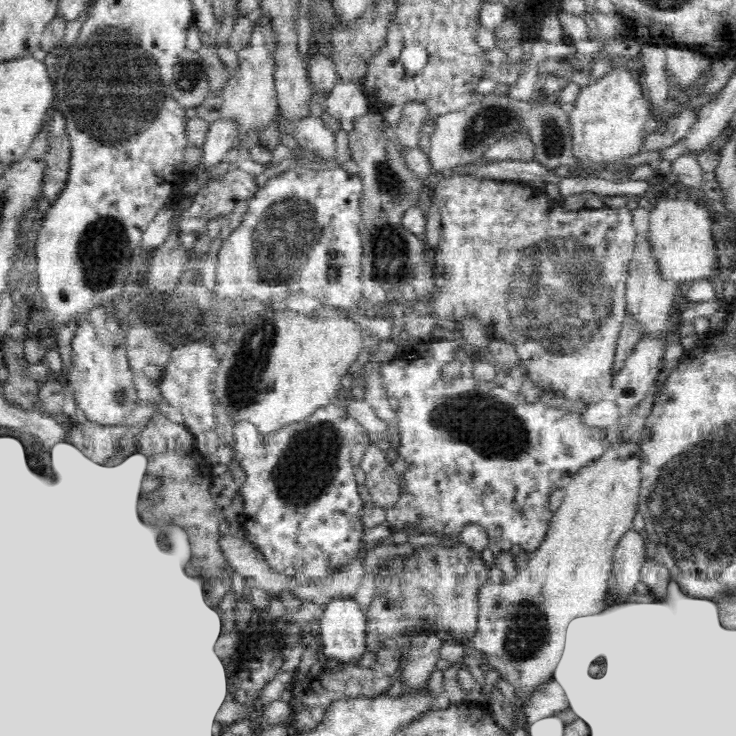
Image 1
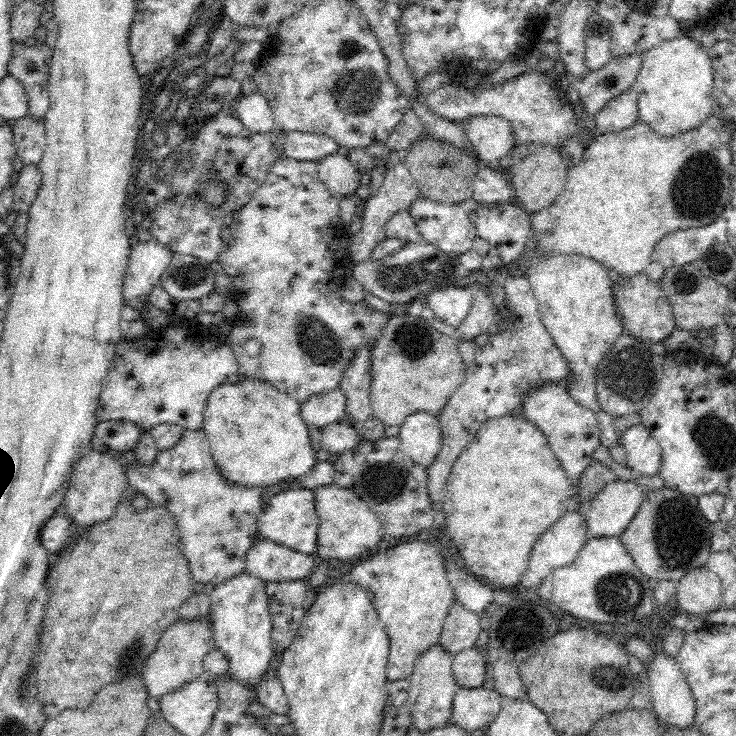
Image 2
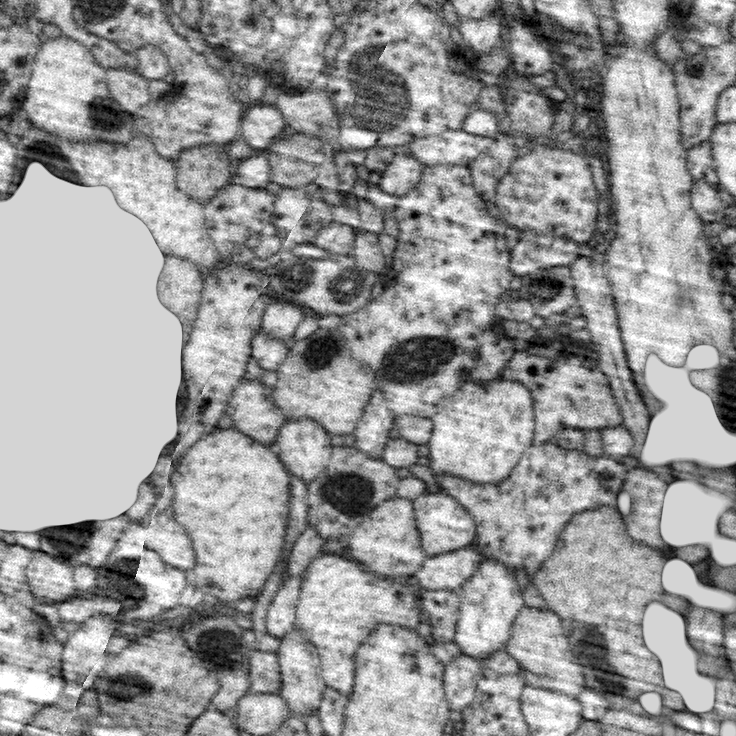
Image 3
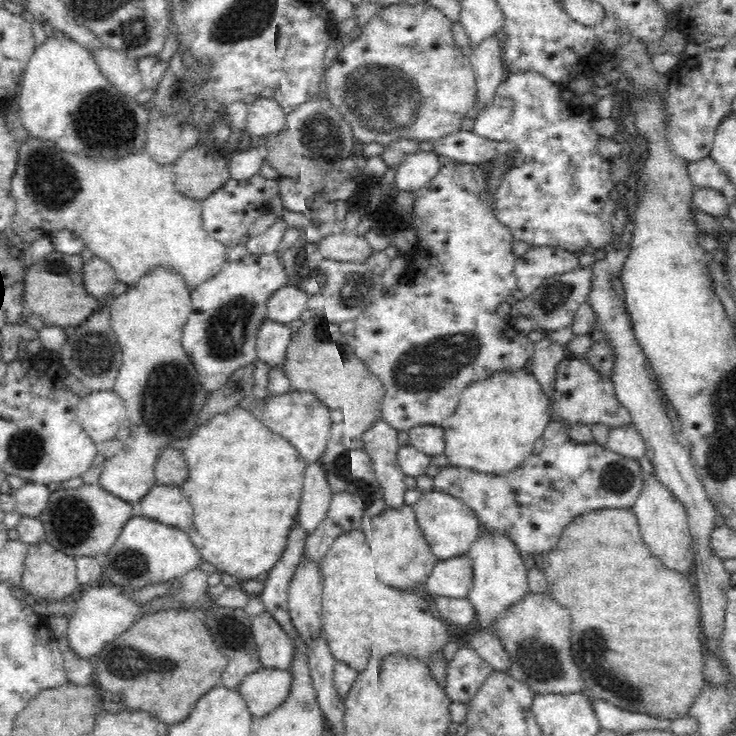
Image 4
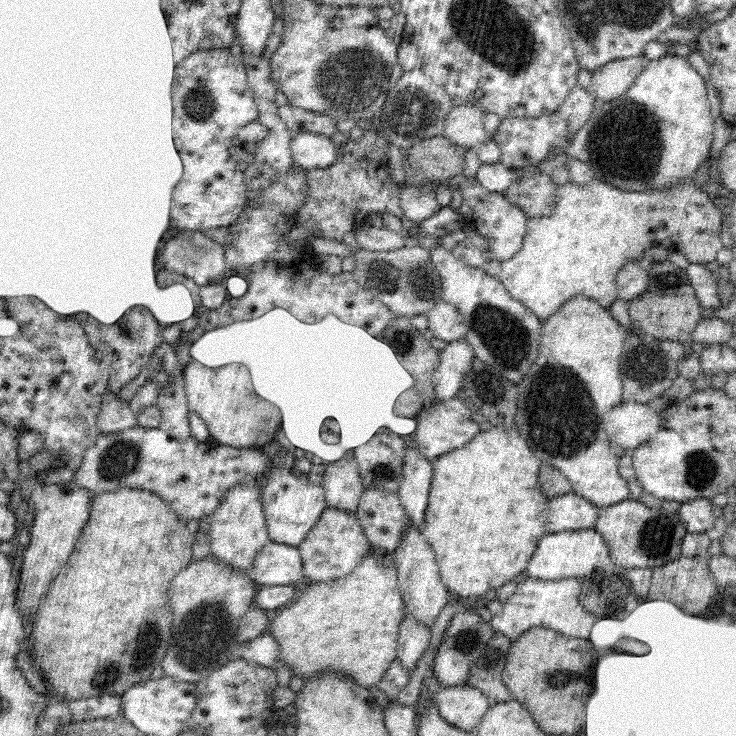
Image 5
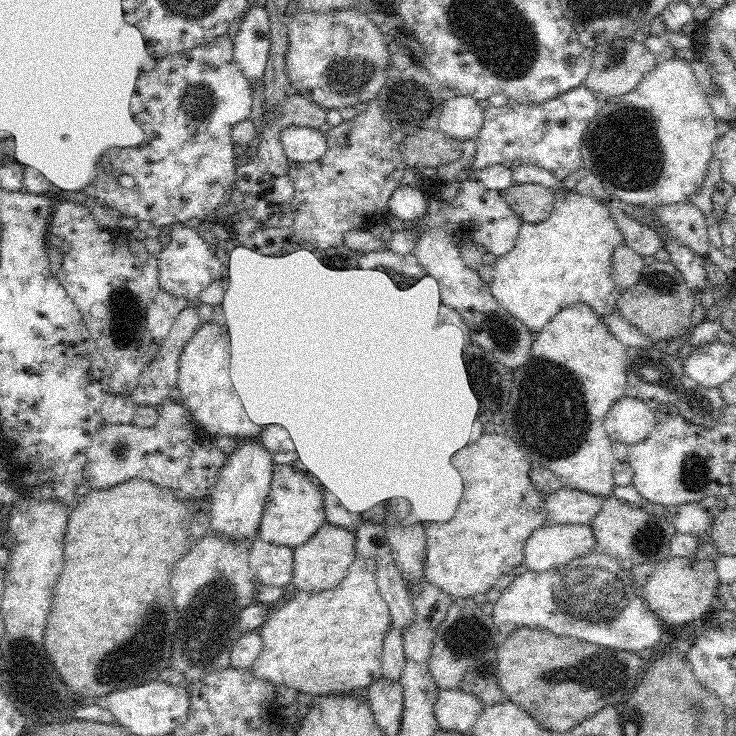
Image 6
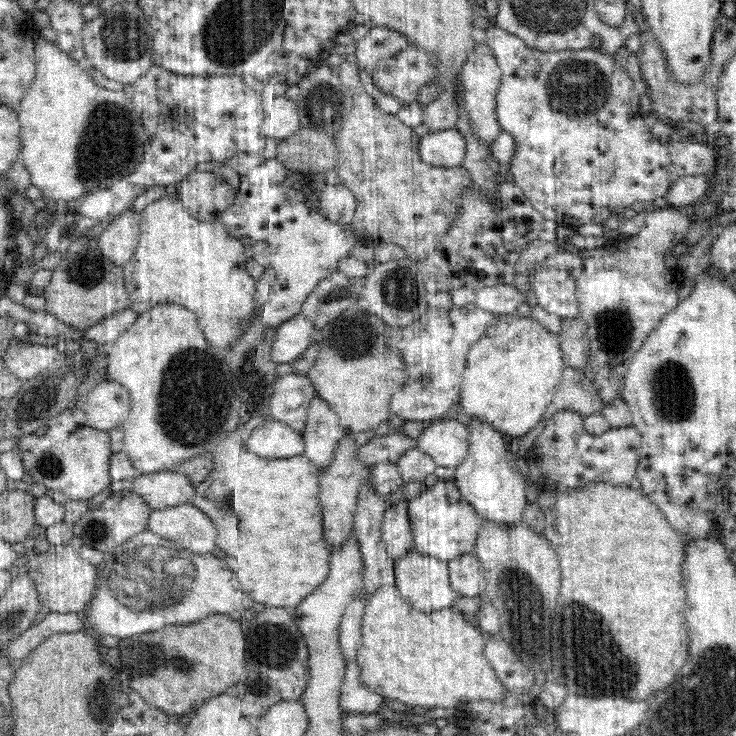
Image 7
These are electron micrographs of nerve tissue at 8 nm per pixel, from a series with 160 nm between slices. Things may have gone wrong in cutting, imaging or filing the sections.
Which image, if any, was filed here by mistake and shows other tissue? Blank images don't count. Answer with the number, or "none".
1

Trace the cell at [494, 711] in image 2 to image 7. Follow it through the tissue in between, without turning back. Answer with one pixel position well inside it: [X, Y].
[284, 726]

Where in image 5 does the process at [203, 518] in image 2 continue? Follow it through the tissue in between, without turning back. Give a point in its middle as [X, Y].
[191, 476]

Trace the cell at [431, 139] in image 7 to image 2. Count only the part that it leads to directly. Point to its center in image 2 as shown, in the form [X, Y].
[336, 172]

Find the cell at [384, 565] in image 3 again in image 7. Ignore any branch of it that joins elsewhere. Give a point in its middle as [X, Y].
[424, 584]

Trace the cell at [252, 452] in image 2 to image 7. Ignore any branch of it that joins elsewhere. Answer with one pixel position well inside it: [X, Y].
[510, 375]

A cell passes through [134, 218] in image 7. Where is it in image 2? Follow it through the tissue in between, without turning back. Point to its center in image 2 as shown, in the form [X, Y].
[644, 312]

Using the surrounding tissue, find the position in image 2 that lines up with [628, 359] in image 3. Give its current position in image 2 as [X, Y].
[103, 349]

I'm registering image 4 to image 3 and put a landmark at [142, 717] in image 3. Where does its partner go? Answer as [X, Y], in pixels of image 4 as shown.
[145, 693]

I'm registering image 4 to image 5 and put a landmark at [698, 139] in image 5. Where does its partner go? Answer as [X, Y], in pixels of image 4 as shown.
[36, 125]

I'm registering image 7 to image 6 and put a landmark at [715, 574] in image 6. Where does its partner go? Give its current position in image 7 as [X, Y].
[20, 563]

